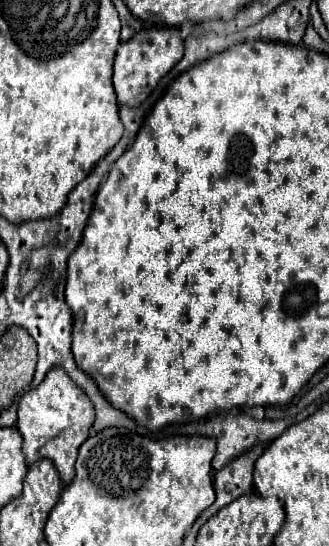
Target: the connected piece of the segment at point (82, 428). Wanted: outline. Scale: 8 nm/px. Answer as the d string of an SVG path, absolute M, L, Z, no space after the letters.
M62 367L50 369L44 381L36 389L26 391L18 403L16 427L24 437L22 451L26 455L26 463L32 465L34 461L50 459L62 483L68 485L74 477L74 463L78 457L78 449L88 439L92 423L94 423L94 405L88 399L88 395L66 375Z

